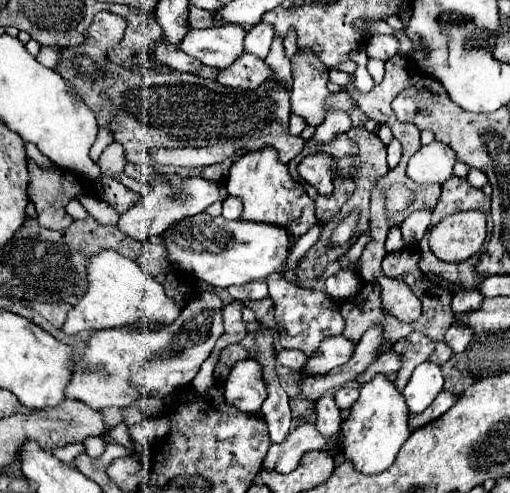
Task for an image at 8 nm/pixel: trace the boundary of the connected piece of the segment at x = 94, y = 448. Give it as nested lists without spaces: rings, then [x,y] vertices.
[[[86,437],[84,439],[84,447],[86,447],[86,453],[90,457],[98,457],[102,451],[104,451],[104,441],[100,437]]]

